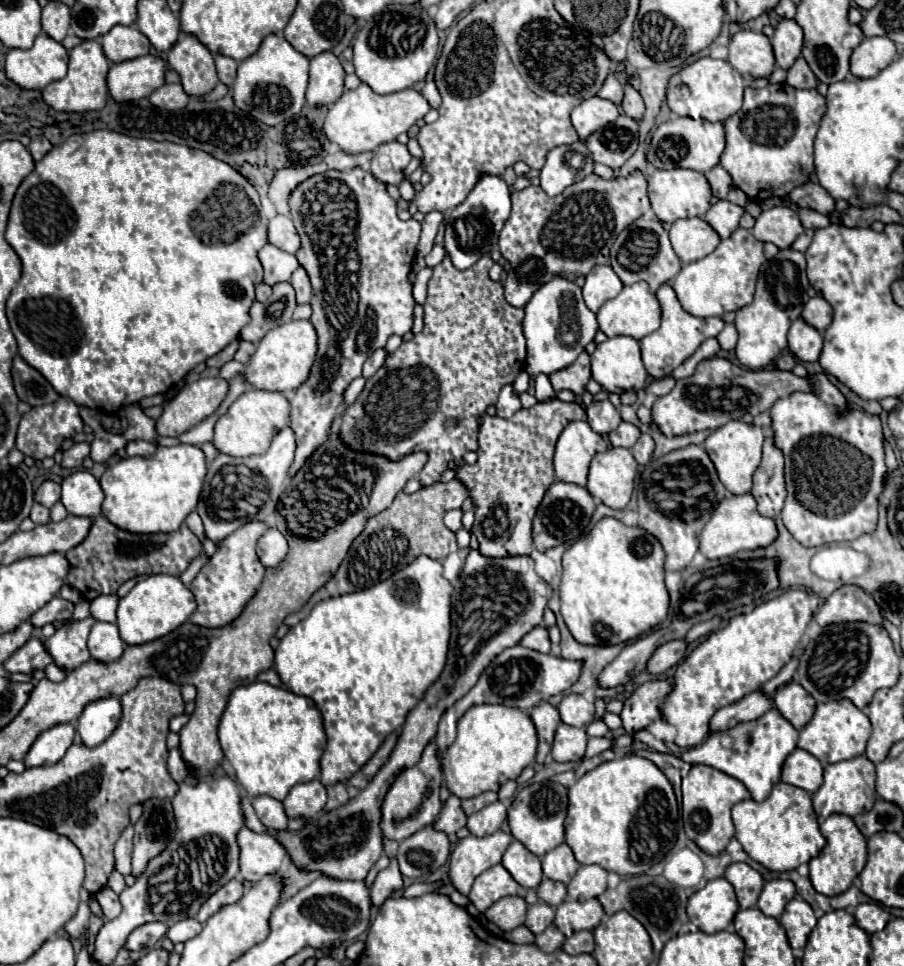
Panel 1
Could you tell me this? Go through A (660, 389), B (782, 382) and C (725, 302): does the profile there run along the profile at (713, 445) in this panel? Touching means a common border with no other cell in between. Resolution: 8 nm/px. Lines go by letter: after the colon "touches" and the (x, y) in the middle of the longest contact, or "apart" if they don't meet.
A: apart
B: touches (725, 423)
C: apart

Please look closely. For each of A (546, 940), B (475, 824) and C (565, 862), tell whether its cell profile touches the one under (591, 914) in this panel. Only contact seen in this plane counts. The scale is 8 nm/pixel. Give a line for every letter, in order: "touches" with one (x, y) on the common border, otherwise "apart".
A: touches (559, 930)
B: apart
C: apart

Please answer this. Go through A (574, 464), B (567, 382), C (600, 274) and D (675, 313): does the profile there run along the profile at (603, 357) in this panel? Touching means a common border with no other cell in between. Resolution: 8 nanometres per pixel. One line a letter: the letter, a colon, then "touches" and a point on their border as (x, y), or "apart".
A: apart
B: touches (590, 367)
C: apart
D: touches (642, 360)

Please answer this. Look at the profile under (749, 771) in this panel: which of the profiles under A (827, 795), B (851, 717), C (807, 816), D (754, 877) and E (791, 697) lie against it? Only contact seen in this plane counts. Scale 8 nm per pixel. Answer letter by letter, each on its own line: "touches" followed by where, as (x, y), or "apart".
A: apart
B: touches (798, 738)
C: touches (767, 796)
D: apart
E: touches (785, 718)

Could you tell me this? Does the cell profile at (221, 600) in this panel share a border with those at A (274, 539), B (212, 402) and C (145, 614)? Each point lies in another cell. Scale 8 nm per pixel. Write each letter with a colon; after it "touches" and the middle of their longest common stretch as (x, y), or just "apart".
A: touches (256, 547)
B: apart
C: touches (195, 601)

